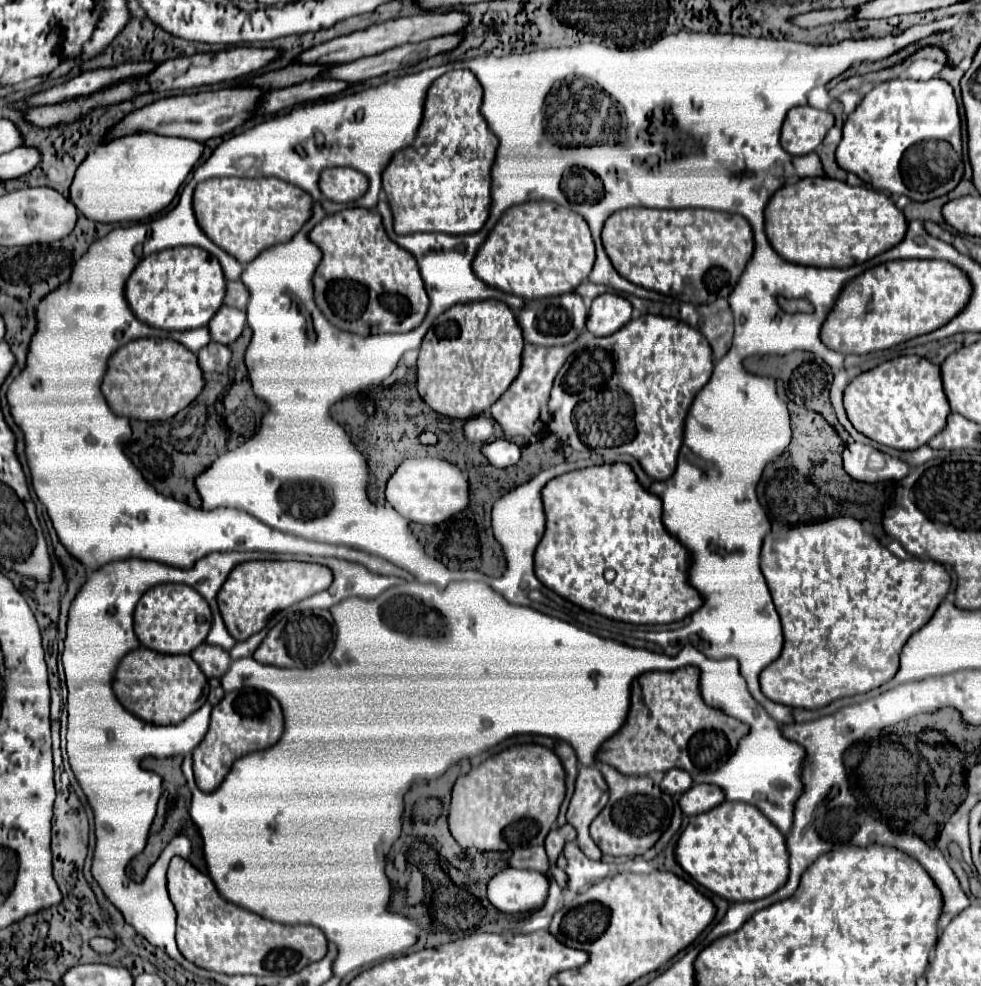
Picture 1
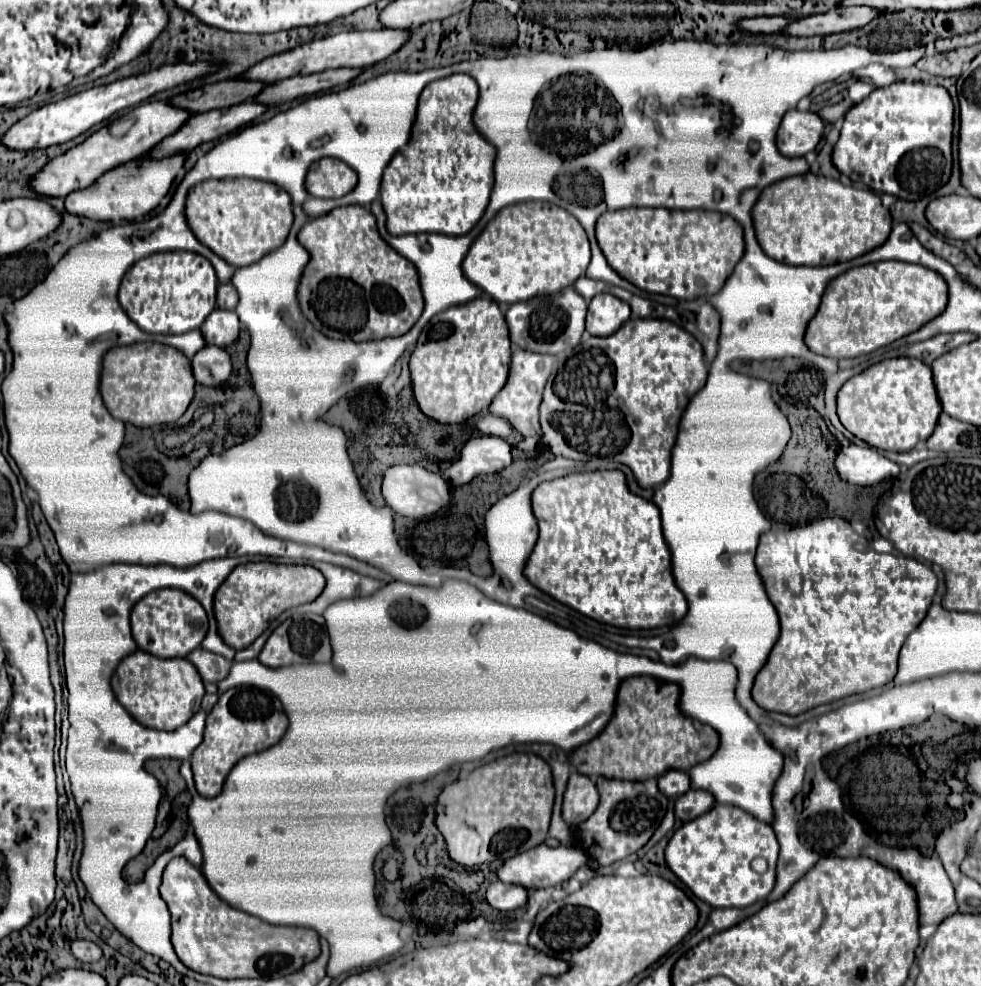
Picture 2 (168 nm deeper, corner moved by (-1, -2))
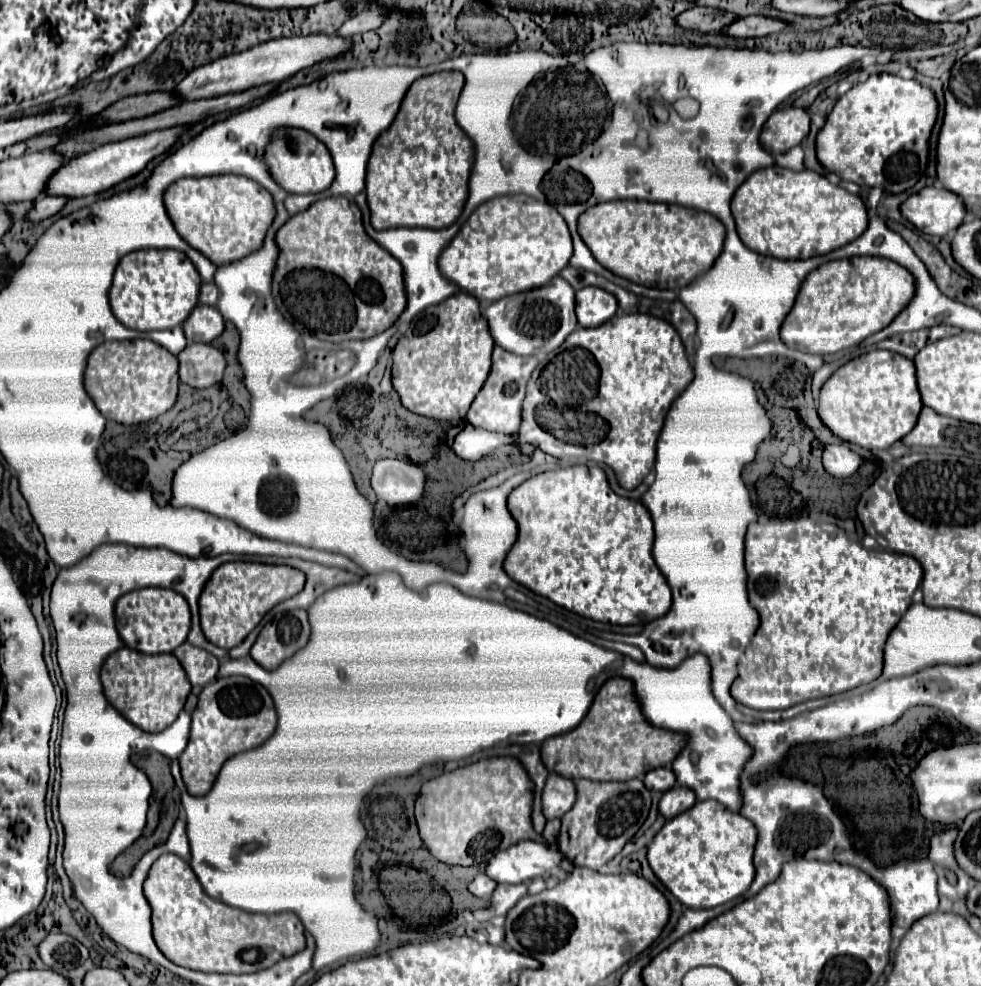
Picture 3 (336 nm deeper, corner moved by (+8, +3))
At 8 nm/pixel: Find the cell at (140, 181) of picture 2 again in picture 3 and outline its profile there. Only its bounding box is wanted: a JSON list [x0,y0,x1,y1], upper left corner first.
[28,196,70,222]

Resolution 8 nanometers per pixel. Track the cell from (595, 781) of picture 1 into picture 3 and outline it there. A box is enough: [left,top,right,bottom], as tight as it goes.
[542,774,576,820]

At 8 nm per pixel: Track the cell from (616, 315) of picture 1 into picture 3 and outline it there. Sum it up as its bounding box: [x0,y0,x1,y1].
[576,286,618,328]

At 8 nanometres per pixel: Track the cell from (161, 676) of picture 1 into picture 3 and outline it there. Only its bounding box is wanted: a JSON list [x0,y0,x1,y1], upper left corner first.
[102,646,192,732]

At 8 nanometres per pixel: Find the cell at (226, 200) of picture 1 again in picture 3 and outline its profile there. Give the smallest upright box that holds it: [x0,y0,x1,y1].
[164,176,276,266]

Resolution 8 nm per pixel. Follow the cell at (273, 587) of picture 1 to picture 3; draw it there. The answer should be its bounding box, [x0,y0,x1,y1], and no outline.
[200,562,306,648]

